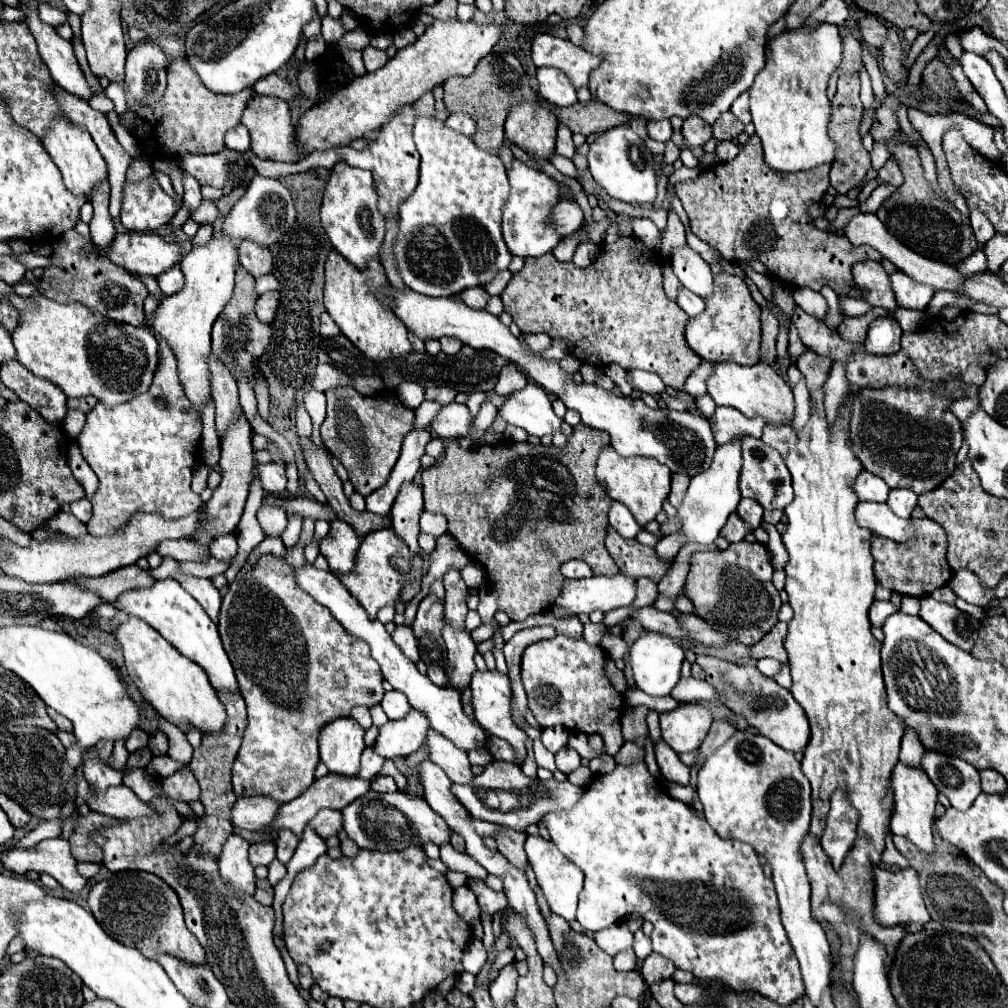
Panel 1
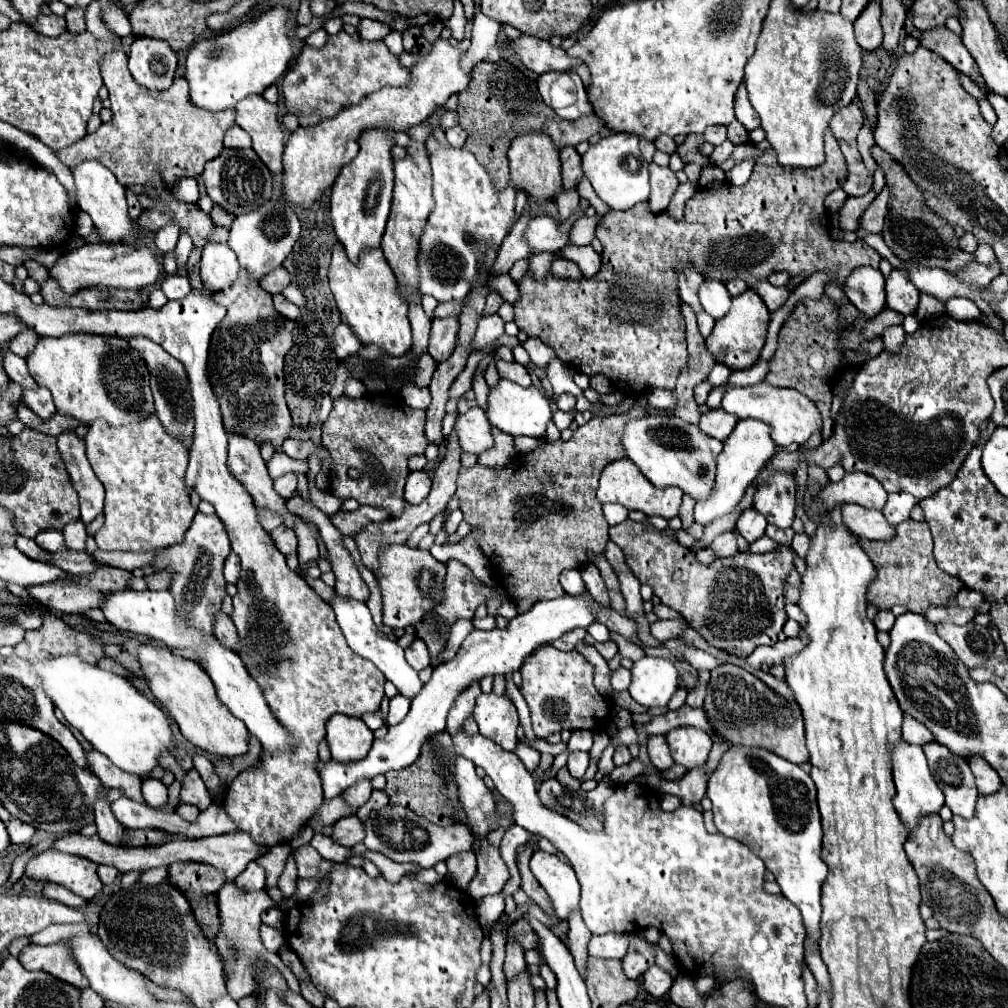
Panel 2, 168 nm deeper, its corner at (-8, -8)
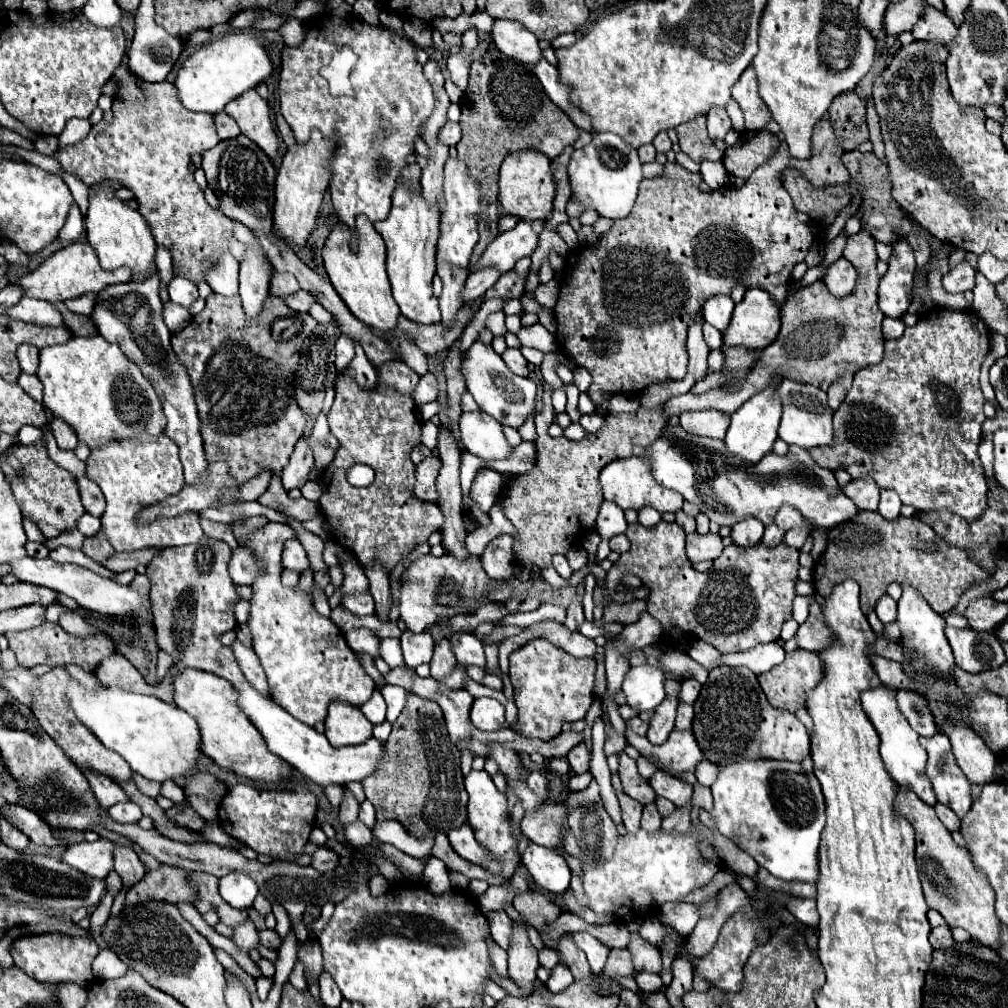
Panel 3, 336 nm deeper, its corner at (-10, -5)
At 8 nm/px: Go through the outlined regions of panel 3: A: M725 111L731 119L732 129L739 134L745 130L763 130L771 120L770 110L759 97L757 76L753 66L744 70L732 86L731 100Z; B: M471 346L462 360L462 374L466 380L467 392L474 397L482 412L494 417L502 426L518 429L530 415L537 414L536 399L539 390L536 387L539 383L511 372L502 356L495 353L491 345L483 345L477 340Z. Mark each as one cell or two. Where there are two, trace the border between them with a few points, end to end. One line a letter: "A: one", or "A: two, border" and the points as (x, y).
A: two, border (731, 100), (737, 104), (742, 112), (745, 129)
B: one

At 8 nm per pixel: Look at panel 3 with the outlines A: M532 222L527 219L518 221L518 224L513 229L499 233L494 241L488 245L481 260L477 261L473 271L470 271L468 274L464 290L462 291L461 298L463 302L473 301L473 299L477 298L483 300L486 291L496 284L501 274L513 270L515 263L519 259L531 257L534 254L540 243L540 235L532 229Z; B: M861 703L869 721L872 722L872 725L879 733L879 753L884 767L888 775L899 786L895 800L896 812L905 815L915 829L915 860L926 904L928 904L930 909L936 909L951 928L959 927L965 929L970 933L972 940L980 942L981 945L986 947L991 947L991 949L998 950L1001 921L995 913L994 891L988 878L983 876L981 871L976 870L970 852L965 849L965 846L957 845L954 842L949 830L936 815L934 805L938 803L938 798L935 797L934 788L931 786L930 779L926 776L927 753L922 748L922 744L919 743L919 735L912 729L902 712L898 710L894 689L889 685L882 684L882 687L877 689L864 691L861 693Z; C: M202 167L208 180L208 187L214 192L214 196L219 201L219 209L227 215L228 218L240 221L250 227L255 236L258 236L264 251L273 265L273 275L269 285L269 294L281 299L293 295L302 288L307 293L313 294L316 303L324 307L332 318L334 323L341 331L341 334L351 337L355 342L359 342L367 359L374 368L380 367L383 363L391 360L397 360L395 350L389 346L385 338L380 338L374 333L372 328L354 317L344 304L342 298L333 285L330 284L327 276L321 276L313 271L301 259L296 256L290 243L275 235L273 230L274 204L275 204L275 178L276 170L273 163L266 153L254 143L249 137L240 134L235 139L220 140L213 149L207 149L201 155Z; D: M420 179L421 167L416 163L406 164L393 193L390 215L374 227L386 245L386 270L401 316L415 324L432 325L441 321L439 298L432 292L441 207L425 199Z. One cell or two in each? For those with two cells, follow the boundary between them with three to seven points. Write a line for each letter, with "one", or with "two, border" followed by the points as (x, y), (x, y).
A: two, border (473, 270), (494, 267), (501, 273)
B: two, border (899, 787), (901, 786), (913, 792), (933, 806)
C: two, border (274, 271), (289, 272), (295, 278), (300, 288)
D: one

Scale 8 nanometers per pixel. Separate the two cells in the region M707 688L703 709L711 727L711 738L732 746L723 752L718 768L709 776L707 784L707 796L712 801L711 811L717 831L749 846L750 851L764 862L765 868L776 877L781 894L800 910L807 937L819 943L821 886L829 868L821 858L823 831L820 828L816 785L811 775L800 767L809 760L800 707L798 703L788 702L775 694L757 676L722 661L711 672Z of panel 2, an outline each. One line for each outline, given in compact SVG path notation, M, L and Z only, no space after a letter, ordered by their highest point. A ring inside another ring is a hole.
M720 662L719 666L711 672L707 683L706 697L704 698L704 713L711 727L711 738L716 742L727 742L732 747L746 746L764 748L797 765L808 762L809 753L806 746L805 727L802 712L798 703L788 702L772 689L763 684L757 676L741 667L726 662Z
M734 746L723 753L707 784L718 833L749 846L764 862L765 868L776 877L781 894L800 910L807 937L819 943L821 886L829 868L821 858L821 814L811 775L800 765L764 748Z

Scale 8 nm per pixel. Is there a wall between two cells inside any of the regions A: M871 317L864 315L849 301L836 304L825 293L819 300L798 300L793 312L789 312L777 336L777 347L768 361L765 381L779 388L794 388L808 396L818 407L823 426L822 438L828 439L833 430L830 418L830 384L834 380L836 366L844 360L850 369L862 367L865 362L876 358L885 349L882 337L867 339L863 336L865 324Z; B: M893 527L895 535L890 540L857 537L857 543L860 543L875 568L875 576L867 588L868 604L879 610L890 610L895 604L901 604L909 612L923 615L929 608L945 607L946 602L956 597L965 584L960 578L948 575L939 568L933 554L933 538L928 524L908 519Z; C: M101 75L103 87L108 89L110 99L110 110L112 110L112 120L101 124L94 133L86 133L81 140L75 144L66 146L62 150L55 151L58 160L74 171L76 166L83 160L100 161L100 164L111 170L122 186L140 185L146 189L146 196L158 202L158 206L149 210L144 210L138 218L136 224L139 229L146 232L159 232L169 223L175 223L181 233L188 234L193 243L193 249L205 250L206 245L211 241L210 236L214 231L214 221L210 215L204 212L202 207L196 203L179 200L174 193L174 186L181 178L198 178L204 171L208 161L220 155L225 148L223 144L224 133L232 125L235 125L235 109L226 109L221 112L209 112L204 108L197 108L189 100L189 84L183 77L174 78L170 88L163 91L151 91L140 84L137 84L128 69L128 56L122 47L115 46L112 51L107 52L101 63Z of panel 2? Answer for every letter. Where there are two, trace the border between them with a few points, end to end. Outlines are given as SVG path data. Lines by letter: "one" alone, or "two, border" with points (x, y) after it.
A: one
B: one
C: one

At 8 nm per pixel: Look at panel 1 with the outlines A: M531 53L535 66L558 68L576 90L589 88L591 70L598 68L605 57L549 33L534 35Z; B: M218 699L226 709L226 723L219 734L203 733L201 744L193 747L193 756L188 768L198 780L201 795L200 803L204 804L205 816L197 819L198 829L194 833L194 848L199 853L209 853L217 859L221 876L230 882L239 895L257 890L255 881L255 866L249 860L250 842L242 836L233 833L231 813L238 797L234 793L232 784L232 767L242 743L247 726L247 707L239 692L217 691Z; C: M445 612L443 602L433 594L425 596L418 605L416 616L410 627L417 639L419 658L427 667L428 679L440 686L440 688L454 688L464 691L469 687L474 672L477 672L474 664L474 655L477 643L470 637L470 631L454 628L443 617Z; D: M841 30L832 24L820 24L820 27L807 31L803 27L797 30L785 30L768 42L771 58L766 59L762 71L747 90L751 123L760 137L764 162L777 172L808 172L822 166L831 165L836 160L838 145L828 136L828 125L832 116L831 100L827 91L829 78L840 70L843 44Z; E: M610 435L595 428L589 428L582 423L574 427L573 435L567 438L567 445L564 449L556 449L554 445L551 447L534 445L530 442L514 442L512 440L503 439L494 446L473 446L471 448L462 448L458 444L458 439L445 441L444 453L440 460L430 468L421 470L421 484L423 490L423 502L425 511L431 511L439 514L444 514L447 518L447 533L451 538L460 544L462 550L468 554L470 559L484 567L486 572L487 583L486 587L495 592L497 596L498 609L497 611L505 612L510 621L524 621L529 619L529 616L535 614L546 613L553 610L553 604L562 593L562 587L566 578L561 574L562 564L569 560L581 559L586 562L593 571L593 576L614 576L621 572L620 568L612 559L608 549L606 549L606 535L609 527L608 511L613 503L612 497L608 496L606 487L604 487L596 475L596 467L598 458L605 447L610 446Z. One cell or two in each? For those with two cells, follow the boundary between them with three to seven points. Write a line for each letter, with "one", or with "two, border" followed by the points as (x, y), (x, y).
A: one
B: two, border (232, 832), (224, 841), (217, 859)
C: two, border (443, 618), (441, 638), (446, 651), (445, 670), (450, 679), (451, 686)
D: one
E: one

